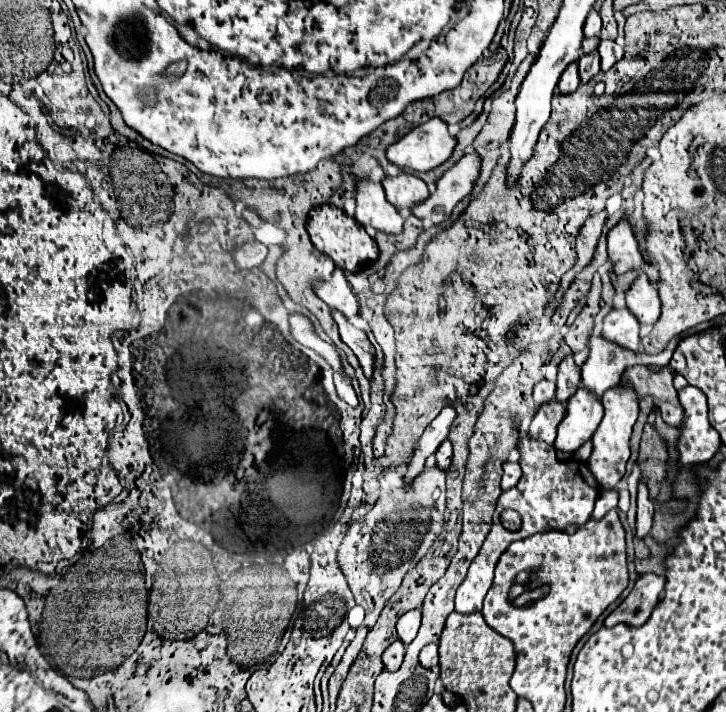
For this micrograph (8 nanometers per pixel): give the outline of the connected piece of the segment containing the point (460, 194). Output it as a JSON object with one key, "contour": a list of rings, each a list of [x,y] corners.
{"contour":[[[467,154],[463,156],[451,170],[447,170],[439,180],[433,194],[421,204],[415,204],[409,212],[421,220],[431,224],[441,224],[451,216],[451,210],[459,200],[471,194],[473,182],[479,176],[479,156]]]}

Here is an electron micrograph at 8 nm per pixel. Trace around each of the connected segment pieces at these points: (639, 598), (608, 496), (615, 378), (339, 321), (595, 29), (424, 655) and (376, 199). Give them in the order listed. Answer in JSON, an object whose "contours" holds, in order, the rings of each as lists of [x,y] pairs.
{"contours":[[[[643,574],[637,582],[631,594],[607,616],[605,624],[607,628],[613,628],[617,624],[629,624],[639,626],[645,624],[647,618],[653,612],[655,600],[659,600],[665,586],[665,578],[657,574]]],[[[603,490],[595,502],[595,510],[593,510],[593,518],[603,518],[609,510],[617,508],[617,500],[619,500],[619,492],[617,490]]],[[[593,334],[593,336],[589,338],[589,358],[585,360],[585,364],[583,364],[583,368],[581,368],[581,370],[583,370],[583,386],[589,388],[593,394],[603,396],[605,390],[609,390],[609,388],[613,388],[613,386],[617,386],[617,384],[621,382],[621,374],[623,374],[625,368],[629,368],[629,366],[637,366],[637,364],[645,364],[645,366],[649,366],[649,364],[667,366],[669,360],[671,360],[671,356],[673,356],[673,352],[675,352],[675,348],[677,348],[677,342],[681,342],[683,338],[685,338],[685,336],[673,338],[661,354],[649,356],[649,354],[645,354],[645,352],[639,352],[639,354],[637,354],[637,352],[633,352],[633,350],[621,348],[619,344],[613,344],[613,342],[609,342],[609,340],[605,340],[601,334]]],[[[331,308],[329,312],[331,312],[331,316],[335,318],[335,324],[339,326],[339,336],[341,336],[341,340],[353,350],[353,354],[357,356],[357,360],[359,360],[365,376],[371,378],[371,374],[373,374],[373,354],[375,354],[375,350],[373,350],[371,342],[367,340],[365,332],[353,328],[353,326],[347,322],[347,318],[341,316],[341,312],[337,312],[337,310],[333,310],[333,308]]],[[[591,10],[591,12],[589,12],[583,30],[585,30],[585,36],[587,36],[587,38],[599,34],[599,30],[601,30],[601,16],[599,16],[597,10]]],[[[435,642],[429,644],[429,646],[425,646],[425,648],[421,650],[419,662],[421,662],[425,668],[433,668],[433,666],[439,664],[439,654],[437,654],[437,644],[435,644]]],[[[359,178],[355,182],[355,202],[355,220],[363,226],[371,226],[387,234],[399,234],[403,230],[403,216],[387,202],[379,182]]]]}

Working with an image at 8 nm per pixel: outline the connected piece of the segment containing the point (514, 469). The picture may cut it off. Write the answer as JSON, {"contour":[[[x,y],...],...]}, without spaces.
{"contour":[[[507,460],[507,464],[503,466],[503,478],[501,478],[501,488],[509,490],[513,488],[521,478],[521,468],[519,464],[511,464],[511,460]]]}

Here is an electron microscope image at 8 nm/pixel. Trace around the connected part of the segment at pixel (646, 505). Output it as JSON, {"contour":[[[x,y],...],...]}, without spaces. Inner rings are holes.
{"contour":[[[641,482],[639,484],[639,494],[637,494],[637,526],[635,526],[635,536],[643,540],[653,524],[653,502],[647,496],[647,486]]]}

